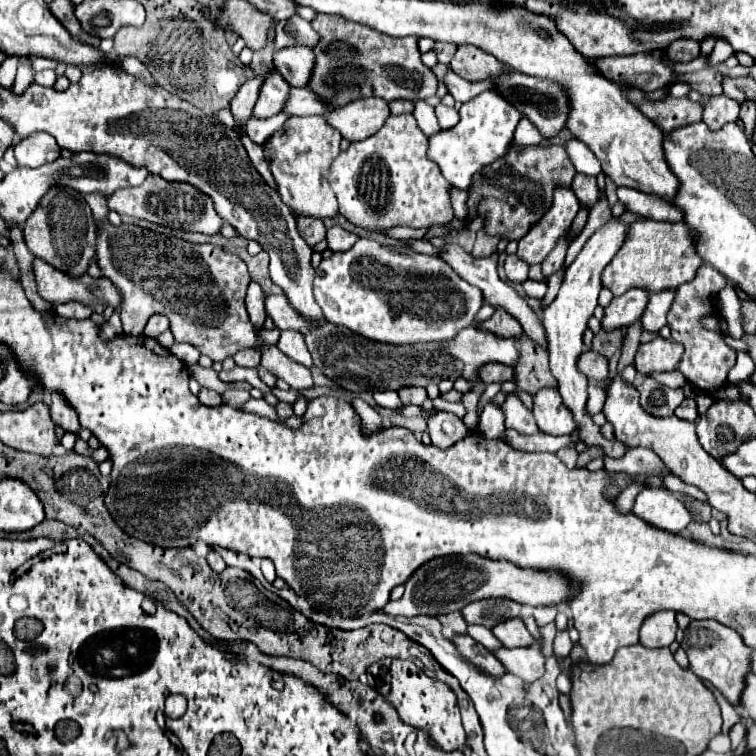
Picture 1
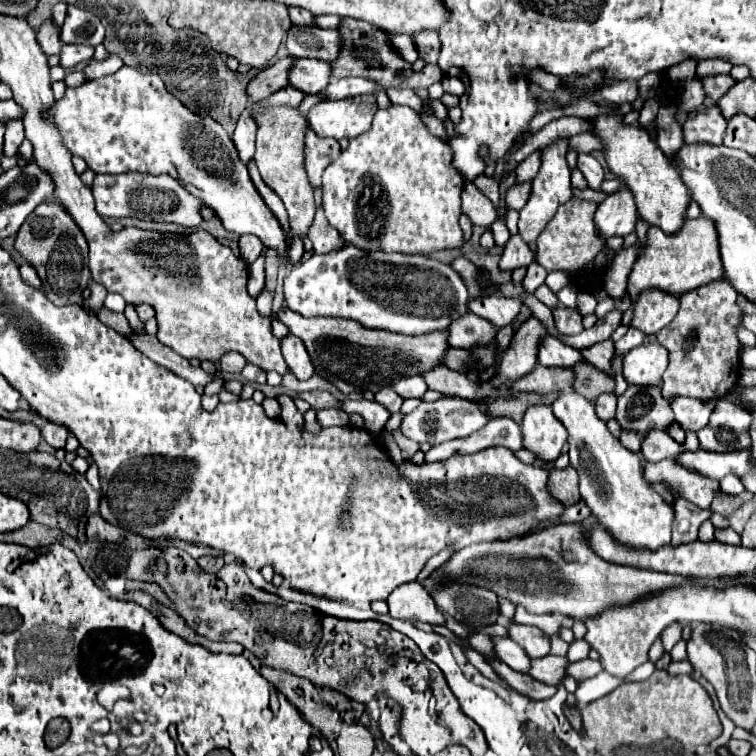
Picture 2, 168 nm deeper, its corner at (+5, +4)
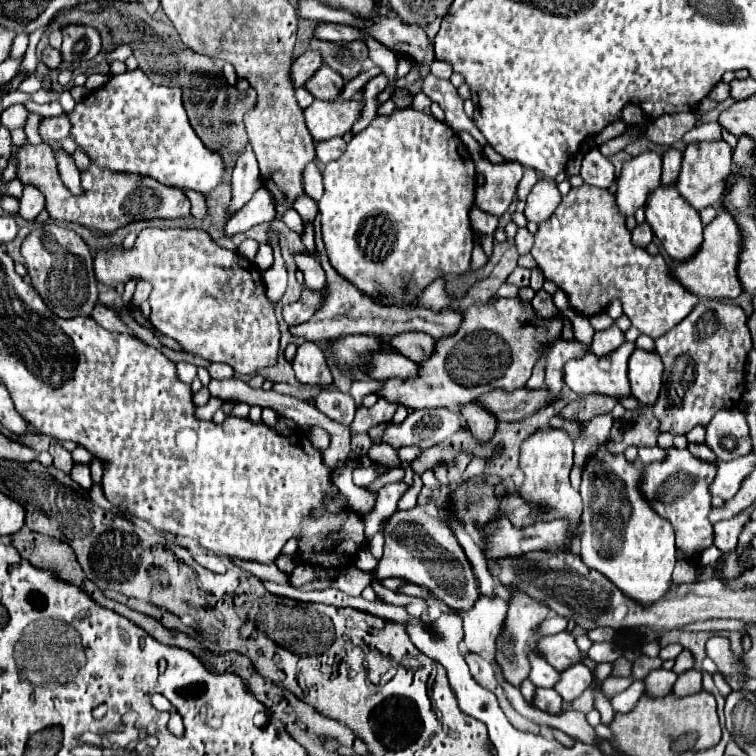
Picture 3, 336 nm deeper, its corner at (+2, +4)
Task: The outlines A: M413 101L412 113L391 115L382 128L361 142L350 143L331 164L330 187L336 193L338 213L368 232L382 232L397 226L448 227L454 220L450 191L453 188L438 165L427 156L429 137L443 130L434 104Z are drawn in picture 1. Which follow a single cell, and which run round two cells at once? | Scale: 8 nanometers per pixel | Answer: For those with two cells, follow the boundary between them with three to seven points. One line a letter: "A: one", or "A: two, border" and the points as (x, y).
A: two, border (412, 113), (417, 126), (428, 137)

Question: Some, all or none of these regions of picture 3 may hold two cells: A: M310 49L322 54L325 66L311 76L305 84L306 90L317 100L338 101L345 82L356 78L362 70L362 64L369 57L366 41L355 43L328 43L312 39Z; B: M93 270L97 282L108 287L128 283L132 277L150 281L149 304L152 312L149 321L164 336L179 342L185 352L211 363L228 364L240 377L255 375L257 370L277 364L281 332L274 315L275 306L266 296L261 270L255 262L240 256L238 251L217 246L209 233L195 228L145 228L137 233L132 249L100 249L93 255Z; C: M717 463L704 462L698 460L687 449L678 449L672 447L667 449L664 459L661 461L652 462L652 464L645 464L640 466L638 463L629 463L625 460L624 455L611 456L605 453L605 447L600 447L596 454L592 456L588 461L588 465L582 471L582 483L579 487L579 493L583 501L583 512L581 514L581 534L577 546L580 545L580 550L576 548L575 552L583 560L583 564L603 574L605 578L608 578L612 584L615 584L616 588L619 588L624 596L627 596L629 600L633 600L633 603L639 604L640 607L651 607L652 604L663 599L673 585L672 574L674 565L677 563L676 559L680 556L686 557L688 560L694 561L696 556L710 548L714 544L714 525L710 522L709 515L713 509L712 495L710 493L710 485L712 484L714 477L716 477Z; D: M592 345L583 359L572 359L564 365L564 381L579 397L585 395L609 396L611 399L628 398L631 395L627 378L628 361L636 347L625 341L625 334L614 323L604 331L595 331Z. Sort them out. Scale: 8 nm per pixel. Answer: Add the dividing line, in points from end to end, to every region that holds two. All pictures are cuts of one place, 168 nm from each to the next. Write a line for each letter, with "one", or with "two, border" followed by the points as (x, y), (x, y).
A: two, border (325, 65), (333, 68), (345, 81)
B: one
C: two, border (640, 466), (640, 494), (650, 507), (671, 525), (674, 547), (678, 554)
D: two, border (625, 341), (606, 355), (598, 356), (590, 351)

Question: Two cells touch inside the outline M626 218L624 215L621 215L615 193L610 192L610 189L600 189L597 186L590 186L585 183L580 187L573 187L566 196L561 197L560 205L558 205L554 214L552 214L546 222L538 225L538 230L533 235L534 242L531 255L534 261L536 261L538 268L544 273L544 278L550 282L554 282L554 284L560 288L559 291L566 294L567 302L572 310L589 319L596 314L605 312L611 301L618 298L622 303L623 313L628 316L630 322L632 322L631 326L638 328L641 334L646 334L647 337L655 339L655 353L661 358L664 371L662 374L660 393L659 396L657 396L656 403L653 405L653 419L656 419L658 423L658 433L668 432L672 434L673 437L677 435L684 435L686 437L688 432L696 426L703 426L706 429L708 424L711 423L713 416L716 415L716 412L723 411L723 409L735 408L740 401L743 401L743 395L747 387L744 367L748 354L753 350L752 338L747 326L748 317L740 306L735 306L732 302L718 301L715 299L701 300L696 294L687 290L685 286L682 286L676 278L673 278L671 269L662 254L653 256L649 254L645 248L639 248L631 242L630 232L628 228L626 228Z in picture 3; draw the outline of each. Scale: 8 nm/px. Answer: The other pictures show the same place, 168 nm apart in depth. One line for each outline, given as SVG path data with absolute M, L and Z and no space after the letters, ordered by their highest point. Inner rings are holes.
M585 183L580 187L573 187L566 196L561 197L554 214L538 225L538 230L533 235L531 255L544 273L544 278L554 282L560 288L559 291L566 294L569 307L578 314L589 319L605 312L611 301L618 298L622 303L623 313L632 322L631 326L638 328L647 337L660 338L682 322L702 300L673 278L662 254L653 256L645 248L639 248L631 242L626 218L621 215L615 193L610 192L610 189L600 189Z
M705 299L670 332L655 338L655 353L664 365L660 393L653 405L653 419L658 423L658 433L668 432L673 437L677 435L686 437L696 426L703 426L706 429L716 412L735 408L743 401L747 387L744 367L748 354L753 350L747 325L748 317L740 306L735 306L732 302Z

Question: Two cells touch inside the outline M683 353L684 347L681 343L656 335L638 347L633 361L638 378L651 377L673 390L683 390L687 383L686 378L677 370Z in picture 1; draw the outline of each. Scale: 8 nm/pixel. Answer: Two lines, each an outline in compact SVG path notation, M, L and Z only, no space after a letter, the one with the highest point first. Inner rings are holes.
M656 335L655 338L638 347L633 361L638 378L677 370L683 353L684 347L681 343L671 339L665 340L662 336Z
M672 370L671 372L664 373L656 373L652 374L652 376L649 377L656 380L656 382L660 382L660 384L664 384L665 386L673 388L673 390L683 390L687 383L684 375L682 375L681 372L678 372L678 370Z

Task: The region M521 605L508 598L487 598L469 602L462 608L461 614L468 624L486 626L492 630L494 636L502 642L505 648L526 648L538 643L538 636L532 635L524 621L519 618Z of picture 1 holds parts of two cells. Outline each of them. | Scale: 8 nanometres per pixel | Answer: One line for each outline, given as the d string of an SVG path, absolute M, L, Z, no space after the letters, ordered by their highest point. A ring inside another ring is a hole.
M487 598L469 602L461 614L468 624L482 625L491 629L502 621L519 617L521 605L508 598Z
M519 617L502 621L491 630L505 648L526 648L534 646L539 640L538 636L532 635L526 629L524 621Z

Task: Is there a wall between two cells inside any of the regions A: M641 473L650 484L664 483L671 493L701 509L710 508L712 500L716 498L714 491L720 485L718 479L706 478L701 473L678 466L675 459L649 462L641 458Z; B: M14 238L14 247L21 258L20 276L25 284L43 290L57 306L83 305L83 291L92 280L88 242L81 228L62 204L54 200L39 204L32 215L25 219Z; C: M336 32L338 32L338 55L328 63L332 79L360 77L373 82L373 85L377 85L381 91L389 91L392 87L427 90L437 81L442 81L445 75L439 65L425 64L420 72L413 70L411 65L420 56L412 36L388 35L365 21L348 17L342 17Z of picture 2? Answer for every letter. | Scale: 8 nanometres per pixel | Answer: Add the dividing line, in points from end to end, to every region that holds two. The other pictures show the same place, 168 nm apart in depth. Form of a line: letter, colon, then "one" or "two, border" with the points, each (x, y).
A: one
B: two, border (21, 260), (25, 260), (36, 271), (43, 289)
C: two, border (388, 35), (389, 42), (411, 64)

